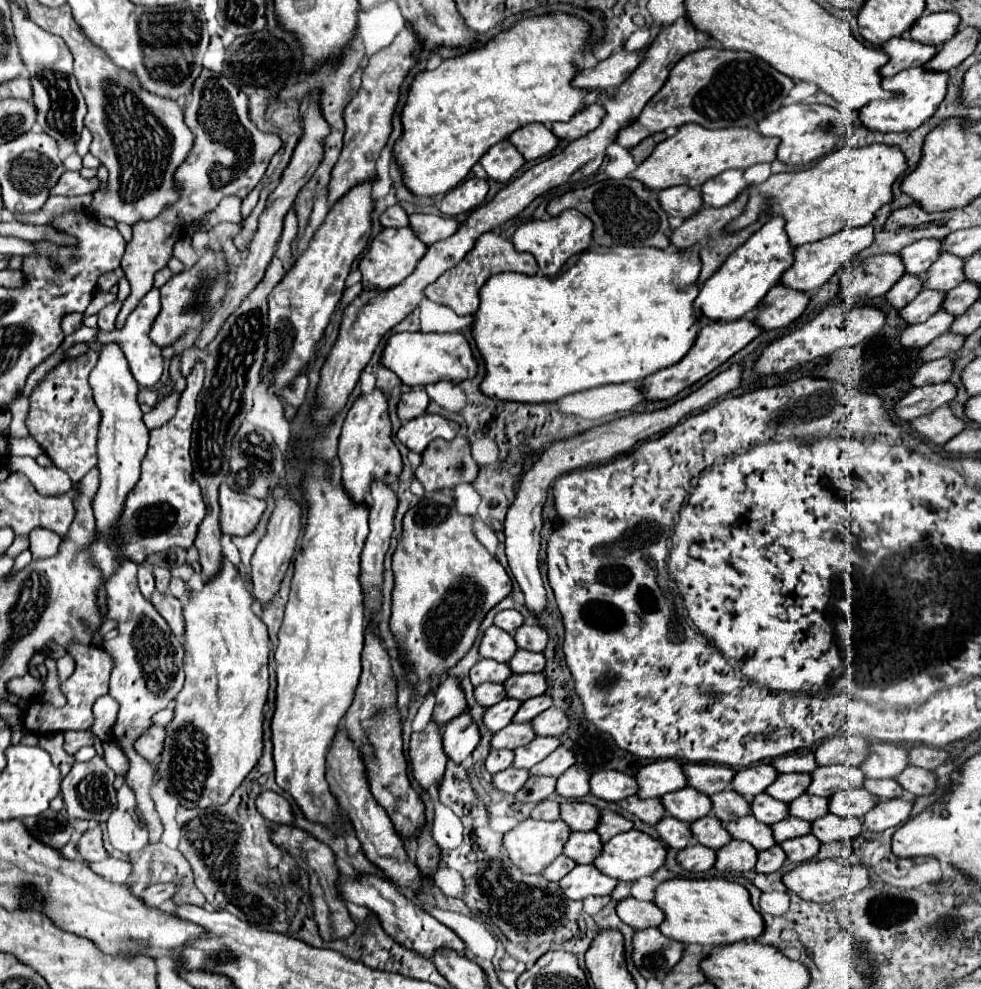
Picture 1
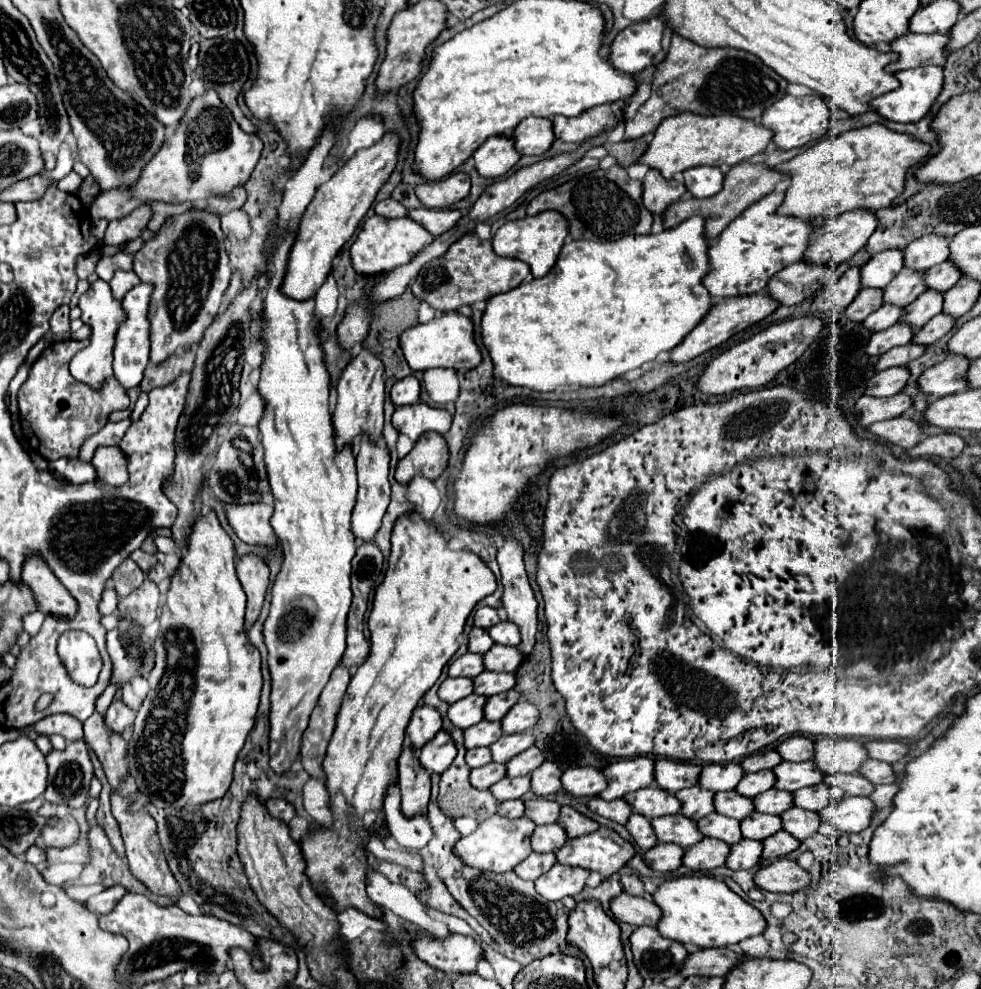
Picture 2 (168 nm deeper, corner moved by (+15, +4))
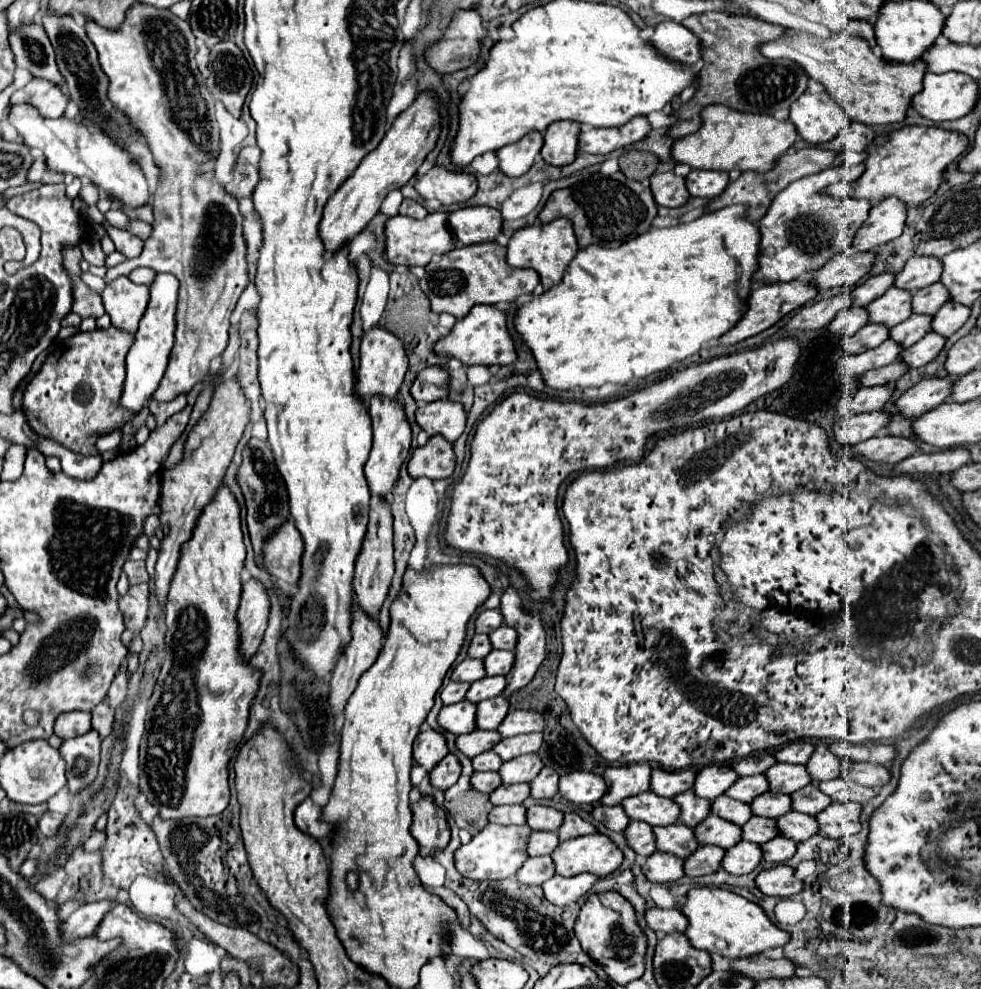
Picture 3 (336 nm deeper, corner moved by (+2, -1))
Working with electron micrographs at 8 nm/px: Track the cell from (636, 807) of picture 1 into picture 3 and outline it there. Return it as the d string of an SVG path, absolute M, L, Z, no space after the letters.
M597 805L593 811L591 811L593 819L603 823L607 829L611 831L623 831L627 825L629 825L629 817L625 815L623 807L621 805L615 805L615 807L607 807L607 805Z

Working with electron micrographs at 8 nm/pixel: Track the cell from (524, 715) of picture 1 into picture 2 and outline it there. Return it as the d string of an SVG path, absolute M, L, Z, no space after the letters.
M508 690L496 696L490 696L486 706L484 706L484 718L486 720L502 720L504 712L508 712L508 708L512 708L512 704L518 704L520 694L516 690Z

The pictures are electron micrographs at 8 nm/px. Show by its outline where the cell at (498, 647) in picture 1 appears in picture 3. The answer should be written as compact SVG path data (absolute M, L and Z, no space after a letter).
M473 635L471 643L469 643L469 647L467 647L467 657L485 659L489 651L491 651L491 643L489 643L487 635Z

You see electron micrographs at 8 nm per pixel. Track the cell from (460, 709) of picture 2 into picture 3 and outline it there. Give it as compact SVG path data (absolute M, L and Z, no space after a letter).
M469 701L445 705L437 715L437 723L455 735L471 733L475 729L475 705Z

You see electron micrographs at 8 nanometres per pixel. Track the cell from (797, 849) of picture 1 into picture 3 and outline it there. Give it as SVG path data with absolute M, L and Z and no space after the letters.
M777 835L777 837L773 837L773 841L761 845L761 851L763 851L763 861L777 865L777 863L785 863L787 859L791 859L795 855L797 847L791 839Z

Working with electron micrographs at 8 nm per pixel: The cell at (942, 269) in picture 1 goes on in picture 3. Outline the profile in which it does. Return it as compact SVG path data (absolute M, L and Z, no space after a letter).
M889 289L877 301L873 301L869 309L869 323L895 327L911 315L911 295L903 289Z

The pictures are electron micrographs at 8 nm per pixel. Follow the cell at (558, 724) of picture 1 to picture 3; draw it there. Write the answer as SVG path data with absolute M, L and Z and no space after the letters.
M509 709L505 721L501 721L497 731L501 733L501 737L513 737L521 733L541 731L543 727L545 727L543 715L535 711L527 711L527 709Z

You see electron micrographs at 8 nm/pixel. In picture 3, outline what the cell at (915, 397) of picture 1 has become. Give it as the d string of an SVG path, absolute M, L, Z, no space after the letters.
M873 411L873 413L861 413L849 419L841 419L833 425L833 435L839 445L851 447L857 445L865 439L871 439L873 435L881 433L887 425L889 417L883 411Z

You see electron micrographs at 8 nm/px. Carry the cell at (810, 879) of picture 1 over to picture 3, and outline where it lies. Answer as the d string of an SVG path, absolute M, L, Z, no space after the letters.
M775 865L761 871L755 877L755 883L763 895L771 897L791 897L803 889L803 883L795 879L793 869L787 865Z

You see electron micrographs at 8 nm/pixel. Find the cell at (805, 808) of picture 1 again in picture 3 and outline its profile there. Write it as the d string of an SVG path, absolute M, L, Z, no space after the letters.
M771 791L763 793L761 797L755 797L749 807L751 807L753 815L771 817L771 819L777 819L791 811L789 795L779 795L779 793L771 793Z

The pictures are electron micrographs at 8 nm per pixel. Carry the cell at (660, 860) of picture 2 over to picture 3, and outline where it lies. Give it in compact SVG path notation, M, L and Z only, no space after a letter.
M655 851L647 859L647 863L643 865L643 873L653 883L673 883L673 881L679 881L685 875L683 873L683 859L673 857L669 853Z

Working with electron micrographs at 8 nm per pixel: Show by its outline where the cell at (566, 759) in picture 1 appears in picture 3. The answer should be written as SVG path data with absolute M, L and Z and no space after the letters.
M537 753L533 755L521 755L511 761L505 761L499 769L499 775L505 785L509 783L529 783L537 773L543 769L543 763Z

